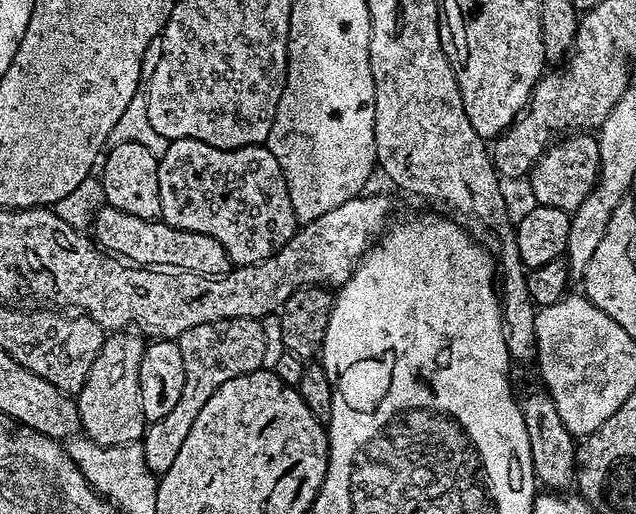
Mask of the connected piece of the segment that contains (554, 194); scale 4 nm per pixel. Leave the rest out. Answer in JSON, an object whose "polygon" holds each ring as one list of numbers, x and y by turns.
{"polygon":[[572,133,561,139,564,140,553,142,536,160,526,176,526,182,532,186,533,200,537,204,573,213,594,189,599,177,599,141,592,133]]}

